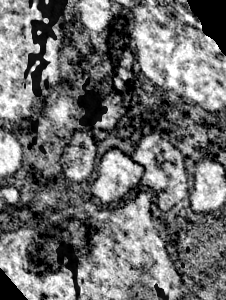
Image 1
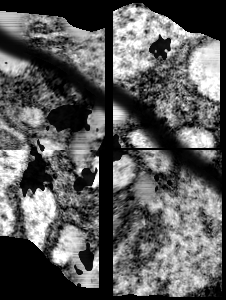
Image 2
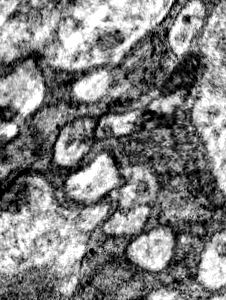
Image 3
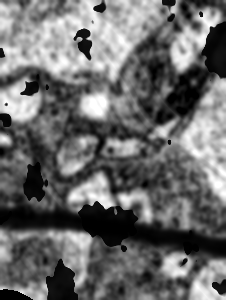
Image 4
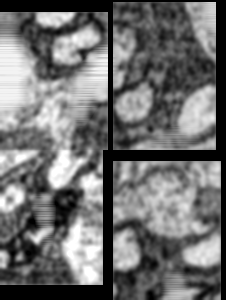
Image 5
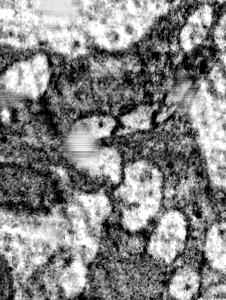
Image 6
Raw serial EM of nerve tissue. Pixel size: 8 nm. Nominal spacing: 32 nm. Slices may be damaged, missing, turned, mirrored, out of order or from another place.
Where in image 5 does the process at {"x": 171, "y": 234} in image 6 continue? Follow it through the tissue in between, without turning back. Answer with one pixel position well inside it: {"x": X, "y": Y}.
{"x": 134, "y": 105}

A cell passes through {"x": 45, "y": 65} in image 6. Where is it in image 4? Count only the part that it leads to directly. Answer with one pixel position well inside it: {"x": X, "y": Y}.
{"x": 20, "y": 101}

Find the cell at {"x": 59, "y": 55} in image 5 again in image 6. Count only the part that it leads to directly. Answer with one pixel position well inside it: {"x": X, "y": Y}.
{"x": 106, "y": 162}

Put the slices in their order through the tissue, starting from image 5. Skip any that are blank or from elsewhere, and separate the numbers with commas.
5, 2, 3, 4, 1, 6

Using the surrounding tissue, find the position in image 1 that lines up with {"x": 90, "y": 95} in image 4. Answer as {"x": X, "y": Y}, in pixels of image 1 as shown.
{"x": 51, "y": 111}

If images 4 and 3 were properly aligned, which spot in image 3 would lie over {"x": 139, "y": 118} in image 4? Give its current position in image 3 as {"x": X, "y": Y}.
{"x": 143, "y": 88}

